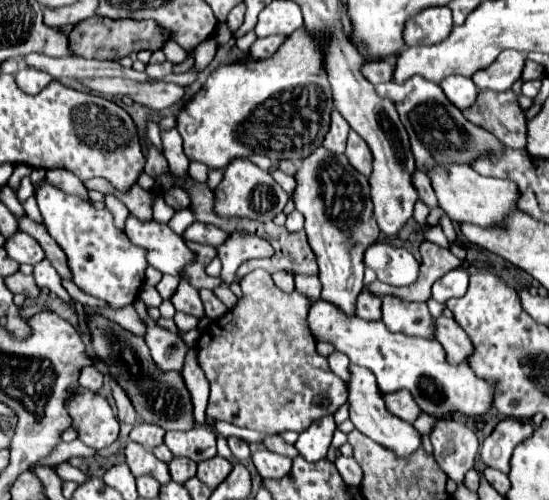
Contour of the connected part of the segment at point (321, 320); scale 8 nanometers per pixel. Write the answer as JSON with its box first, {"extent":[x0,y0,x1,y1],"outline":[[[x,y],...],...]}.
{"extent":[309,301,495,421],"outline":[[[319,301],[309,311],[309,327],[317,341],[329,341],[335,349],[343,351],[351,363],[369,369],[381,393],[393,393],[407,389],[417,399],[421,413],[427,413],[435,419],[461,413],[469,419],[483,421],[483,417],[493,407],[495,385],[493,381],[481,379],[473,373],[467,363],[451,365],[447,361],[445,349],[433,339],[409,337],[405,333],[391,333],[381,321],[361,321],[359,317],[343,317],[337,313],[335,305]]]}

